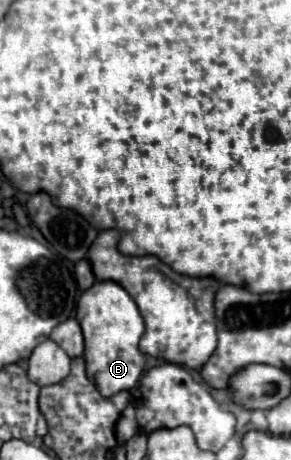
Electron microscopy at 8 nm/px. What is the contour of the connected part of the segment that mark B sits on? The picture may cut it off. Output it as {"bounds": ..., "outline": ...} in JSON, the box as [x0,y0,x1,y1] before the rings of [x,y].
{"bounds":[76,280,144,396],"outline":[[[112,280],[96,282],[92,288],[82,292],[76,318],[82,326],[86,342],[84,358],[88,378],[96,382],[100,394],[112,396],[120,390],[134,388],[144,372],[144,354],[138,350],[138,342],[144,334],[144,320],[128,292]]]}

